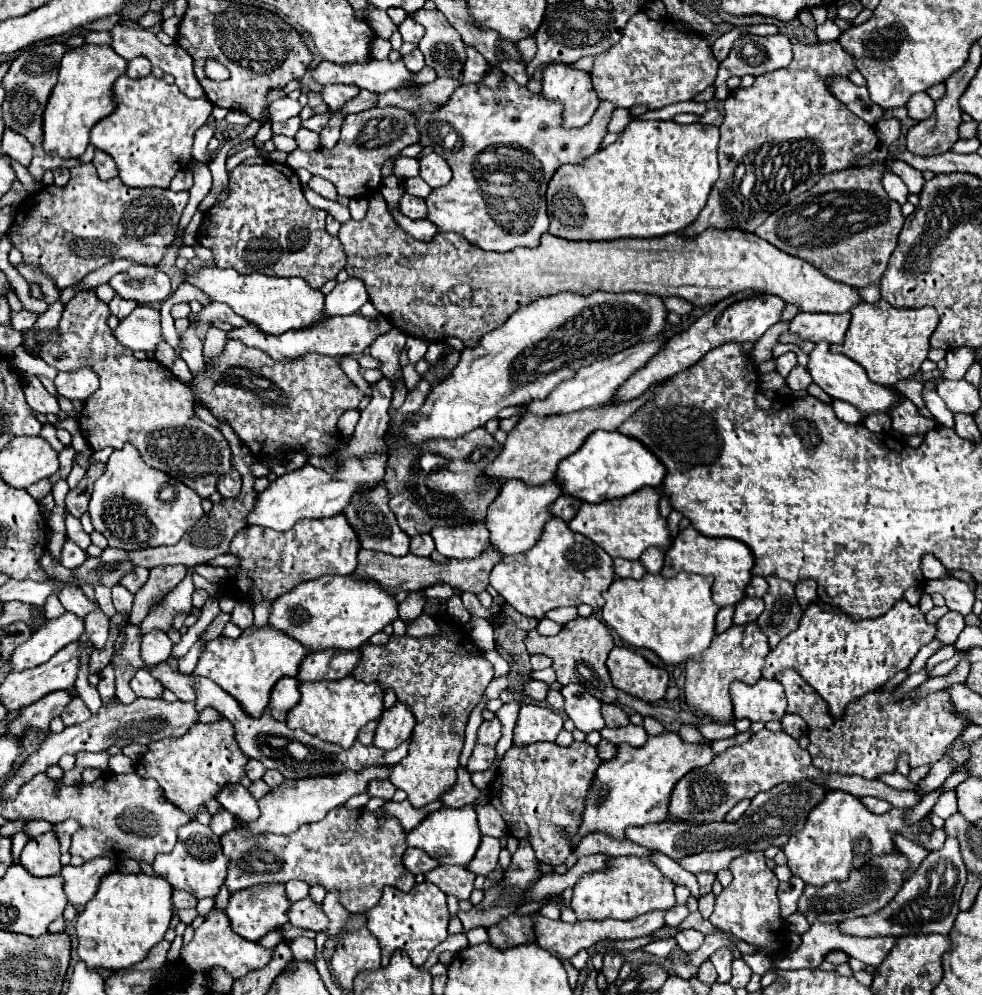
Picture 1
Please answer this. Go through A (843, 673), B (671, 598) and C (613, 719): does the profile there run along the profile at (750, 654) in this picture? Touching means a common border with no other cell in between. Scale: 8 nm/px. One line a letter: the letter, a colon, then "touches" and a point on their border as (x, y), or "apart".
A: touches (764, 662)
B: touches (704, 651)
C: apart

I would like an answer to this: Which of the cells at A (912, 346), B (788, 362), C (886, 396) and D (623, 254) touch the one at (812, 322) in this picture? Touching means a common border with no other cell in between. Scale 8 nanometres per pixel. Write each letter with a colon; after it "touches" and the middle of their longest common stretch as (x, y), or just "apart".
A: touches (846, 330)
B: apart
C: touches (823, 340)
D: touches (824, 312)

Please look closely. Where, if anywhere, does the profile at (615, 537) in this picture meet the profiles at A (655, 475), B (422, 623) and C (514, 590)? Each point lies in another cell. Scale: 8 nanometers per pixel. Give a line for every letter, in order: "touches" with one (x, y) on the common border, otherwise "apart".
A: touches (620, 497)
B: apart
C: touches (590, 540)

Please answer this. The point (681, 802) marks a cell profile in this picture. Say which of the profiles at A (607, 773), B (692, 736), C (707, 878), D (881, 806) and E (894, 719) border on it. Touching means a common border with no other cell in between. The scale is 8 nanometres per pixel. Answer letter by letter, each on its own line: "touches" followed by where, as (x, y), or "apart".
A: touches (682, 777)
B: apart
C: apart
D: touches (879, 798)
E: touches (835, 771)

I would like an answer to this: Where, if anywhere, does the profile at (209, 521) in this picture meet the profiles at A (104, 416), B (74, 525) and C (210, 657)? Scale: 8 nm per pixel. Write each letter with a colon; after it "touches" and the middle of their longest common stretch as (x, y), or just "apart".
A: touches (227, 442)
B: apart
C: apart

